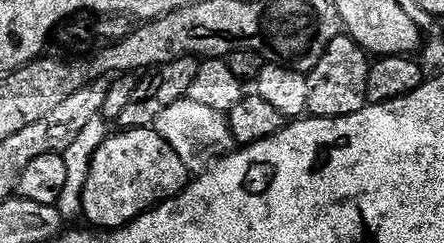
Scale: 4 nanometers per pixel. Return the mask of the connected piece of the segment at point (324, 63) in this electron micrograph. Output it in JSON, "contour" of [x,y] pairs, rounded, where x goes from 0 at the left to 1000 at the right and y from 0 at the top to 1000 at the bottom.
{"contour":[[[757,148],[736,189],[727,239],[691,305],[691,436],[698,481],[764,486],[818,453],[827,424],[827,305],[833,235],[811,198],[793,148]]]}

